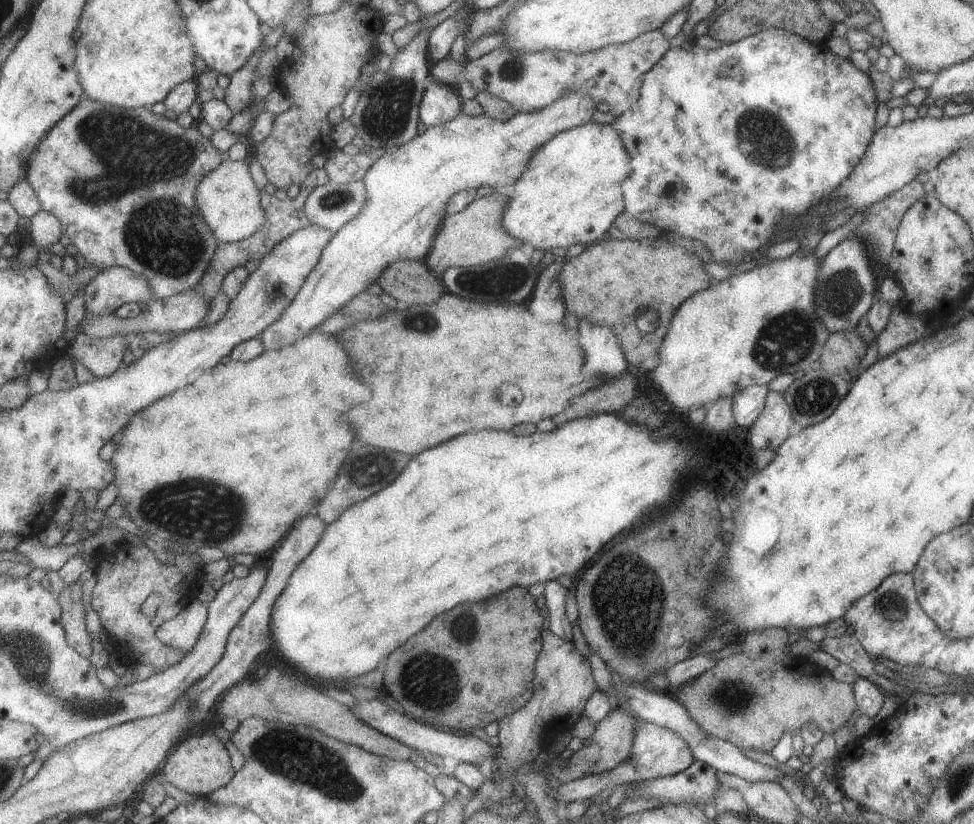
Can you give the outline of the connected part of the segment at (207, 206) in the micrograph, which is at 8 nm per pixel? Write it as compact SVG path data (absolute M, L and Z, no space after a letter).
M226 160L222 166L213 169L212 173L200 183L198 199L204 218L215 230L216 238L221 243L235 243L246 240L260 232L268 220L264 210L263 194L254 178L252 166L244 161Z

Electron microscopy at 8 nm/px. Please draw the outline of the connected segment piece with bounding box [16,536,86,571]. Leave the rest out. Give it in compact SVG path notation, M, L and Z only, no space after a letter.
M31 536L22 540L16 547L17 552L29 557L38 568L50 570L62 570L74 556L86 552L86 542L80 541L74 546L68 546L67 542L62 542L58 546L46 546L41 538Z

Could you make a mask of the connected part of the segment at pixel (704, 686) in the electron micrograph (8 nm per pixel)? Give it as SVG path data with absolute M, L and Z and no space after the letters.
M766 628L746 632L742 652L738 655L720 659L714 668L703 672L691 682L685 683L671 691L675 699L688 710L688 714L696 720L696 724L710 736L722 738L742 750L762 750L769 753L784 732L795 735L804 724L816 724L822 732L834 733L844 726L858 709L862 714L874 718L884 704L885 693L880 686L872 684L868 678L860 676L854 684L834 680L832 675L820 672L804 672L797 664L797 658L786 652L790 632L784 628Z

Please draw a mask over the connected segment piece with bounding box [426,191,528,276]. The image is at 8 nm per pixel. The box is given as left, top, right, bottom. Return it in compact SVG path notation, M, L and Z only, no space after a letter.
M494 191L487 197L476 199L466 210L453 215L448 214L447 221L436 240L436 248L426 260L432 270L436 270L437 274L442 276L452 267L483 265L506 258L510 250L528 249L526 242L522 242L504 228L506 213L511 202L512 198L509 196Z

